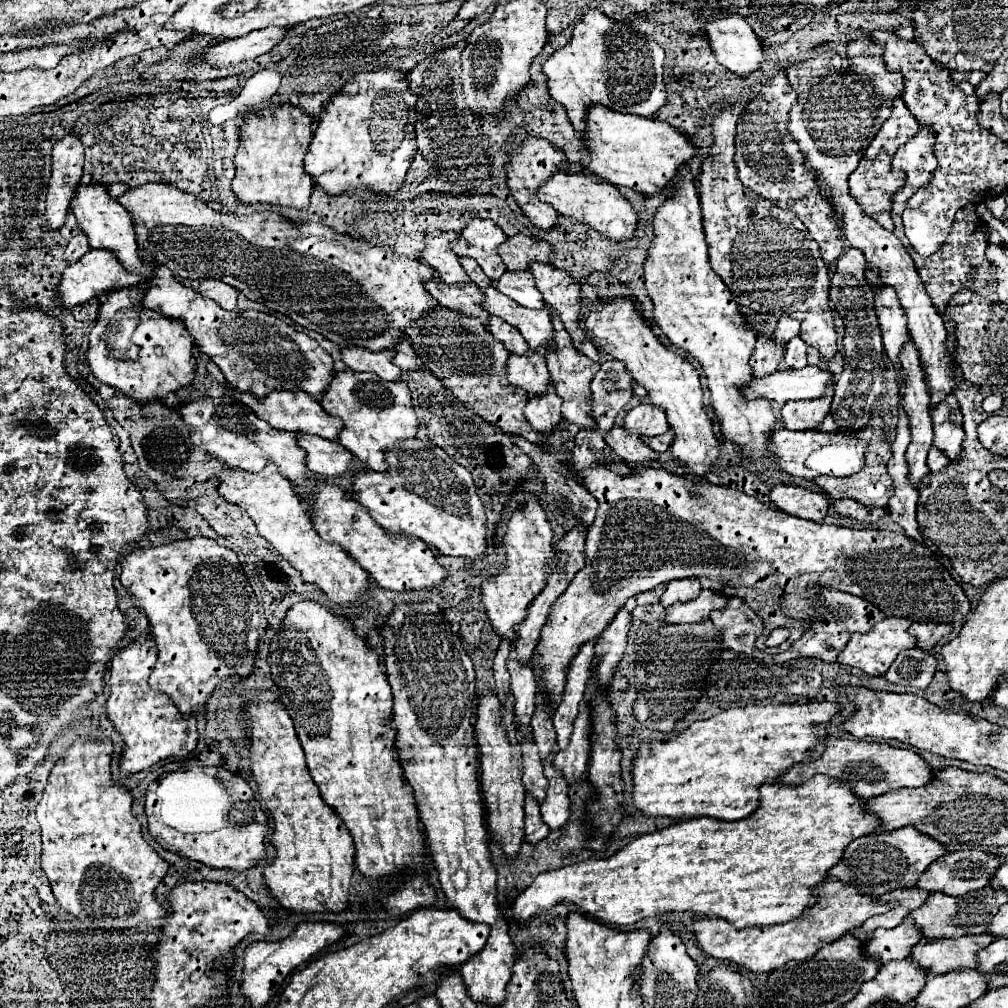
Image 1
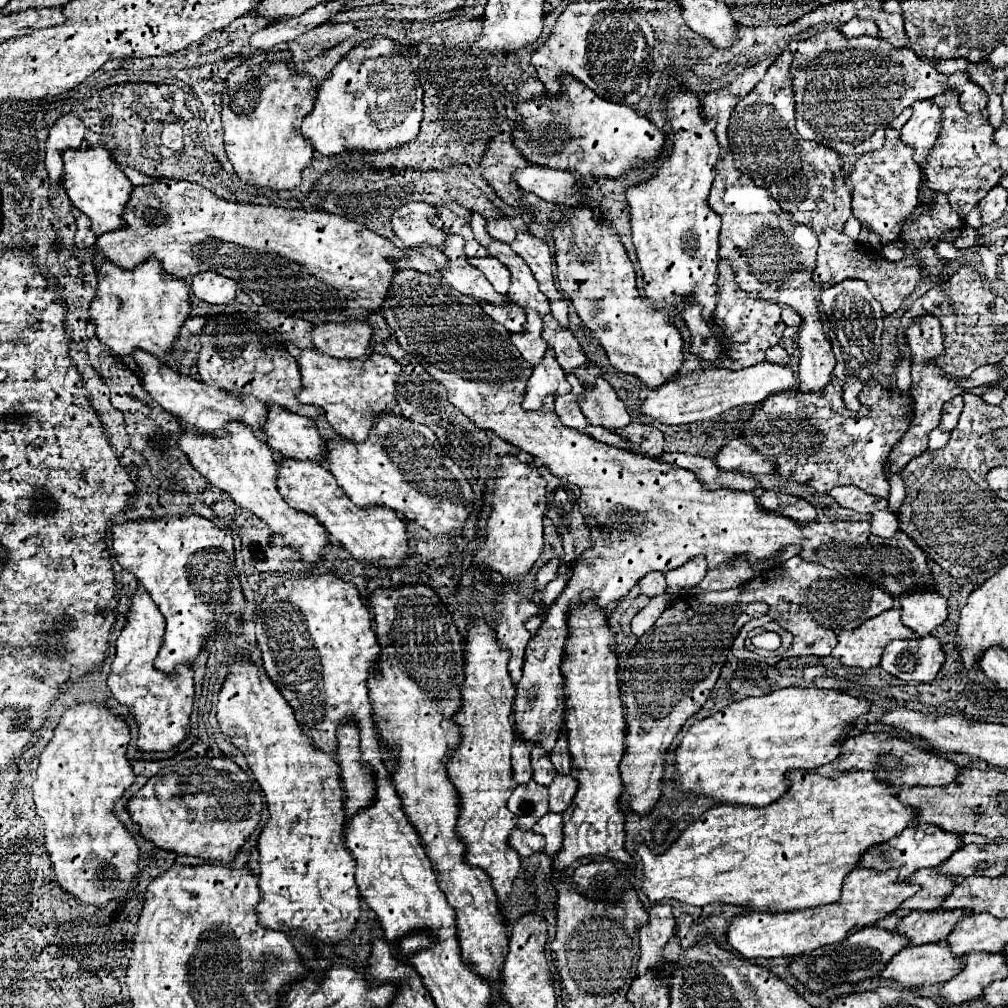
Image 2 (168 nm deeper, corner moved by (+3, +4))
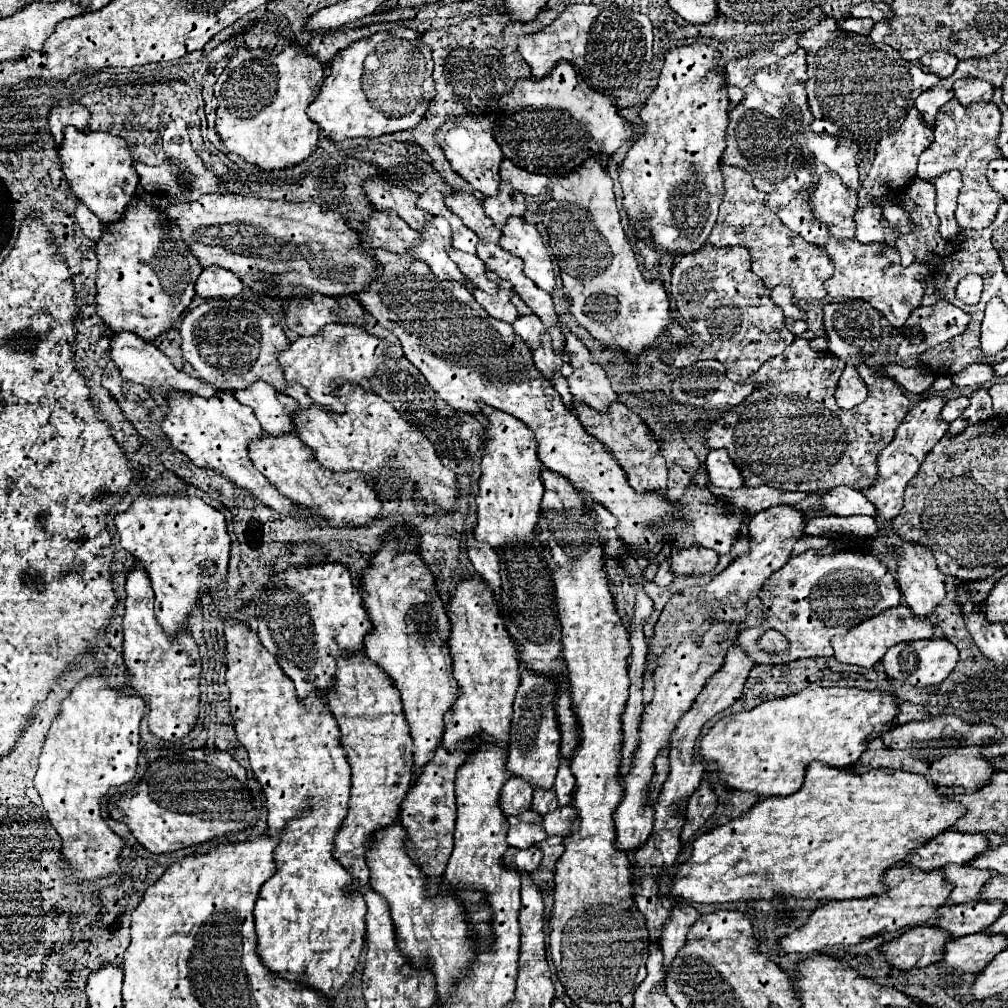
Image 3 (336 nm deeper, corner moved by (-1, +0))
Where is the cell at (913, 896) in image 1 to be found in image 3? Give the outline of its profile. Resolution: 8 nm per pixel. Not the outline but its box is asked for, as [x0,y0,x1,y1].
[943,866,991,904]

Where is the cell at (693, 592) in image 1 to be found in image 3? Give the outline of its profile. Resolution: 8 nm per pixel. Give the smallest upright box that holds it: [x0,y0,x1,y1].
[671,550,717,576]

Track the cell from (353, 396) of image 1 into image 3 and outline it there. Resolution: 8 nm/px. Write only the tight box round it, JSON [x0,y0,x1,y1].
[279,324,385,414]

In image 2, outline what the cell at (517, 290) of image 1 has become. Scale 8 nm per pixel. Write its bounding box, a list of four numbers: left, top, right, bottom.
[467,256,509,294]

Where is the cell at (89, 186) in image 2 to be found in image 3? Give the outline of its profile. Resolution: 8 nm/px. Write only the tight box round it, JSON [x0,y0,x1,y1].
[59,126,139,226]

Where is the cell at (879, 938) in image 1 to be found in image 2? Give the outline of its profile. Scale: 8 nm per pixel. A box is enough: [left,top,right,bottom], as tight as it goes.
[895,910,963,946]

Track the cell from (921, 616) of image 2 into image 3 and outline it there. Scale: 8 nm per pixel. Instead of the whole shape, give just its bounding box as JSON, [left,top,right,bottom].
[897,542,945,618]

